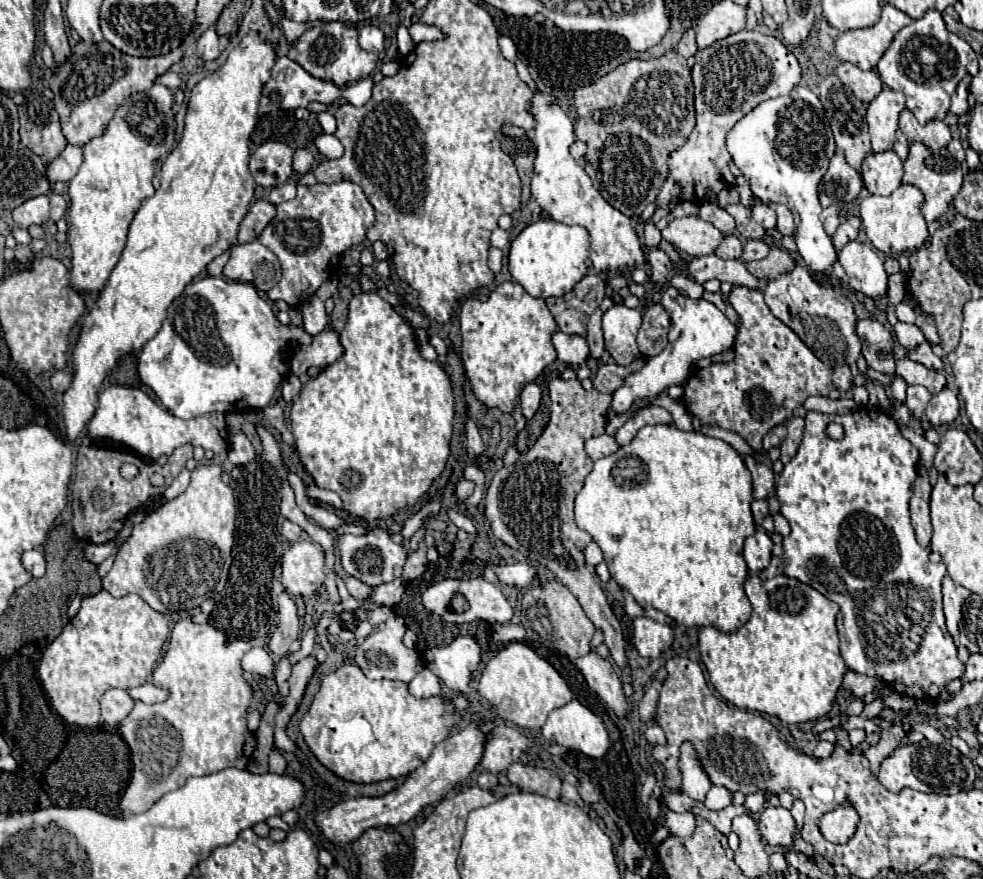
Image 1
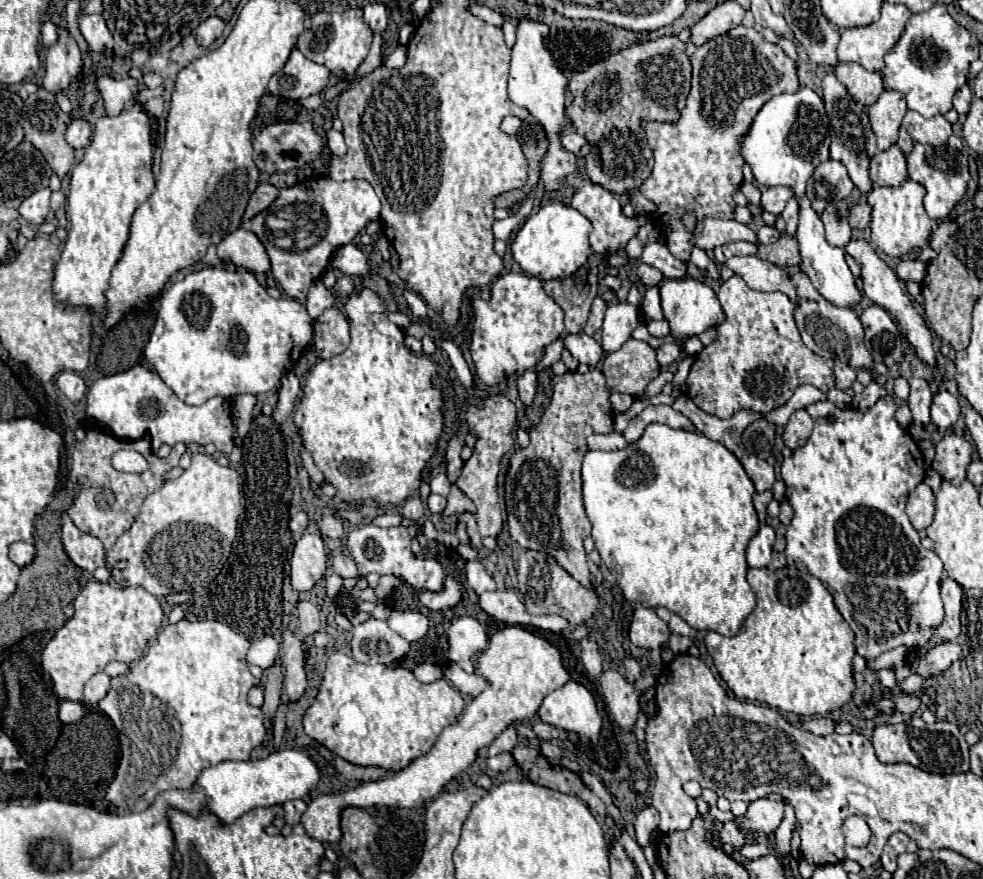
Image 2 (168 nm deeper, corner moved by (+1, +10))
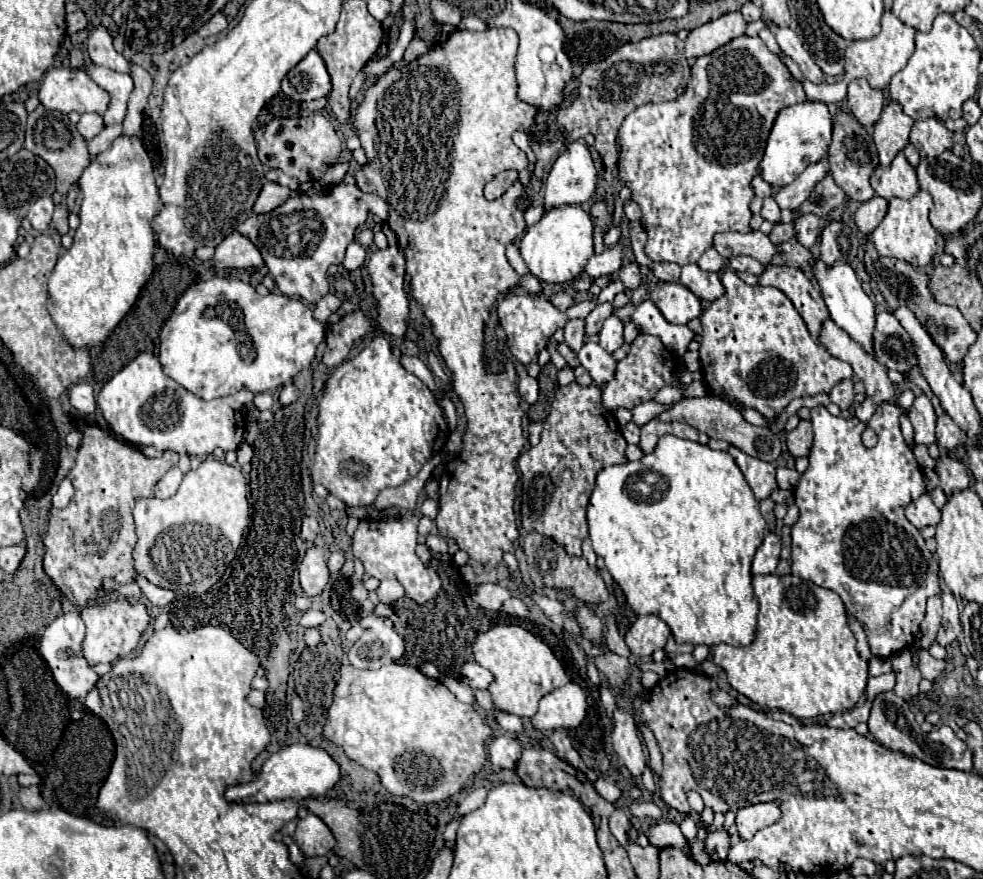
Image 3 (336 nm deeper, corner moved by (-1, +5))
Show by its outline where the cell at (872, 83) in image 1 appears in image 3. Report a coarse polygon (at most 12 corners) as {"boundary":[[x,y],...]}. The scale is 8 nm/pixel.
{"boundary":[[853,79],[847,107],[863,127],[881,115],[883,93]]}

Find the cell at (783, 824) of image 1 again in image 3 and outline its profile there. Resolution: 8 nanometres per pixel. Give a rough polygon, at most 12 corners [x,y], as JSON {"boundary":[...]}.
{"boundary":[[775,803],[739,809],[735,825],[741,839],[773,825],[781,811]]}

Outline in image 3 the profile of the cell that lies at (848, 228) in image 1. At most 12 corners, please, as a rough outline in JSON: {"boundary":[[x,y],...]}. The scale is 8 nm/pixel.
{"boundary":[[879,195],[861,203],[855,223],[869,235],[883,221],[889,203]]}

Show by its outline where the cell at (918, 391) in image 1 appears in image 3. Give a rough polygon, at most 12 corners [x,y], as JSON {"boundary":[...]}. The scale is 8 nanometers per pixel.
{"boundary":[[925,395],[915,397],[907,417],[915,443],[935,443],[935,411]]}

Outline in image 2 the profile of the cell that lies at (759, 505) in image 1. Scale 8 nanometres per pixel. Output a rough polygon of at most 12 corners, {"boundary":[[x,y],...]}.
{"boundary":[[767,490],[753,496],[753,504],[761,524],[767,518],[767,504],[773,494]]}

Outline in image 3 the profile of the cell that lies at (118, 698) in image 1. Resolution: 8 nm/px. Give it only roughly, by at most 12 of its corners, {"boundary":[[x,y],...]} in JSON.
{"boundary":[[77,609],[45,627],[39,651],[57,685],[85,699],[99,675],[81,649]]}

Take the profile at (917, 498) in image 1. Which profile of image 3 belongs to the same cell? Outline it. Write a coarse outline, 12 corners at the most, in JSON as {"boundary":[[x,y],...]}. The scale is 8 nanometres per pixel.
{"boundary":[[929,493],[909,503],[905,515],[917,529],[937,525],[941,511]]}

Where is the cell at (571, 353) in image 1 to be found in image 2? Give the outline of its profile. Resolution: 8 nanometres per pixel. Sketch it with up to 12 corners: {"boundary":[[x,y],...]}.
{"boundary":[[585,332],[565,334],[563,344],[575,360],[591,368],[603,348]]}

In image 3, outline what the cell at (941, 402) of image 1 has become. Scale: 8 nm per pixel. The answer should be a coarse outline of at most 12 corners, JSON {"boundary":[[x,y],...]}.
{"boundary":[[947,413],[937,417],[937,445],[955,451],[963,431]]}

